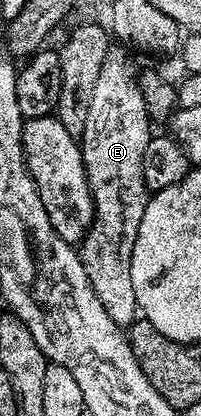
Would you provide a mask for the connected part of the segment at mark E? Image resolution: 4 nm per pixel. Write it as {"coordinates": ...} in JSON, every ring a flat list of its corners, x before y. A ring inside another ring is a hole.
{"coordinates":[[114,44,111,45,110,51,104,56,104,64,100,64,100,76,96,76,96,89,92,91,92,104,88,108,88,120,84,123,84,132,80,139,84,172,88,176,88,188,92,192,92,200,94,201,94,222,90,225,90,231,86,233,85,239,80,246,84,272,88,272,88,280,96,292,100,304,104,304,104,312,108,312,108,316,112,318,114,323,123,328,129,327,130,323,135,321,136,315,139,313,136,292,132,292,132,248,136,248,136,236,140,232,140,220,144,220,144,208,151,200,151,195,144,184,142,165,144,164,144,148,148,148,148,140,152,137,152,129,150,130,152,119,146,110,146,101,142,95,140,78,137,73,134,75,134,66,130,63,130,58,125,52,127,53,121,45]]}

